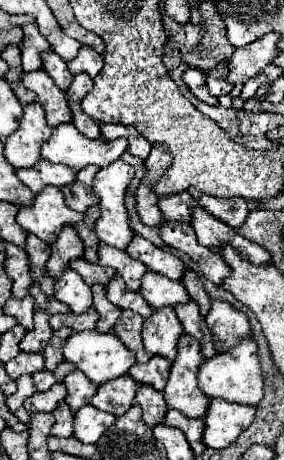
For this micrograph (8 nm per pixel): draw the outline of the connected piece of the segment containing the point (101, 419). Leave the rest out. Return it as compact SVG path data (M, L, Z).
M89 404L75 414L75 438L85 444L95 444L115 420L113 414L101 412Z

